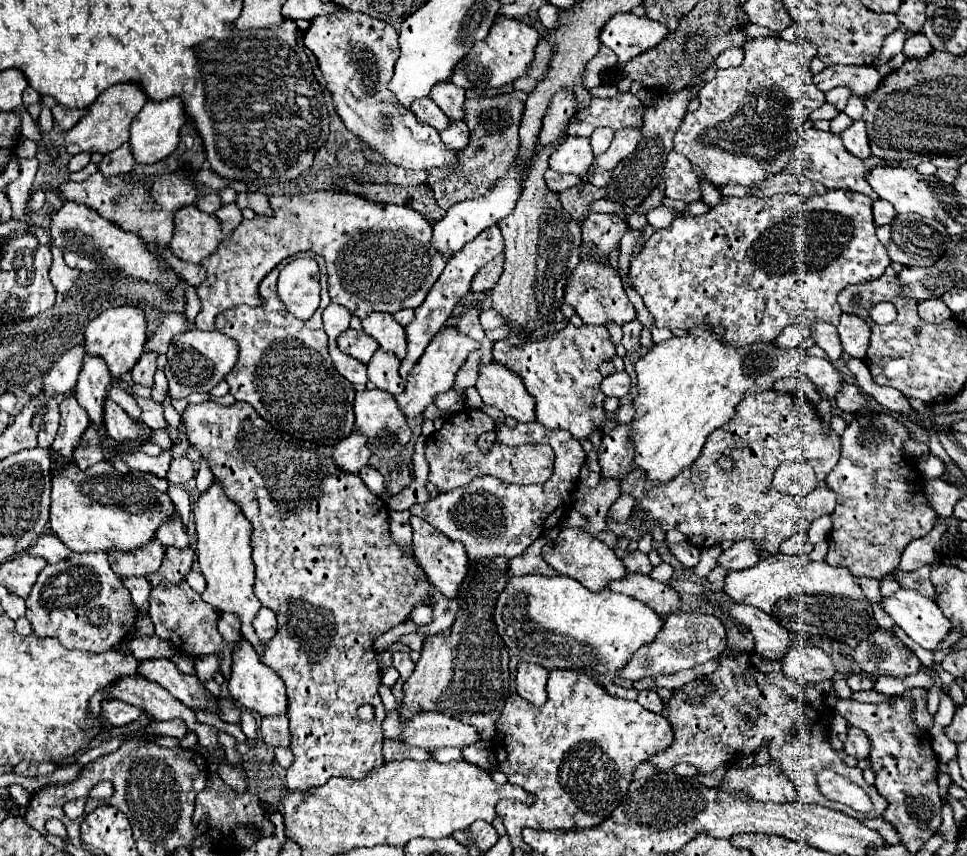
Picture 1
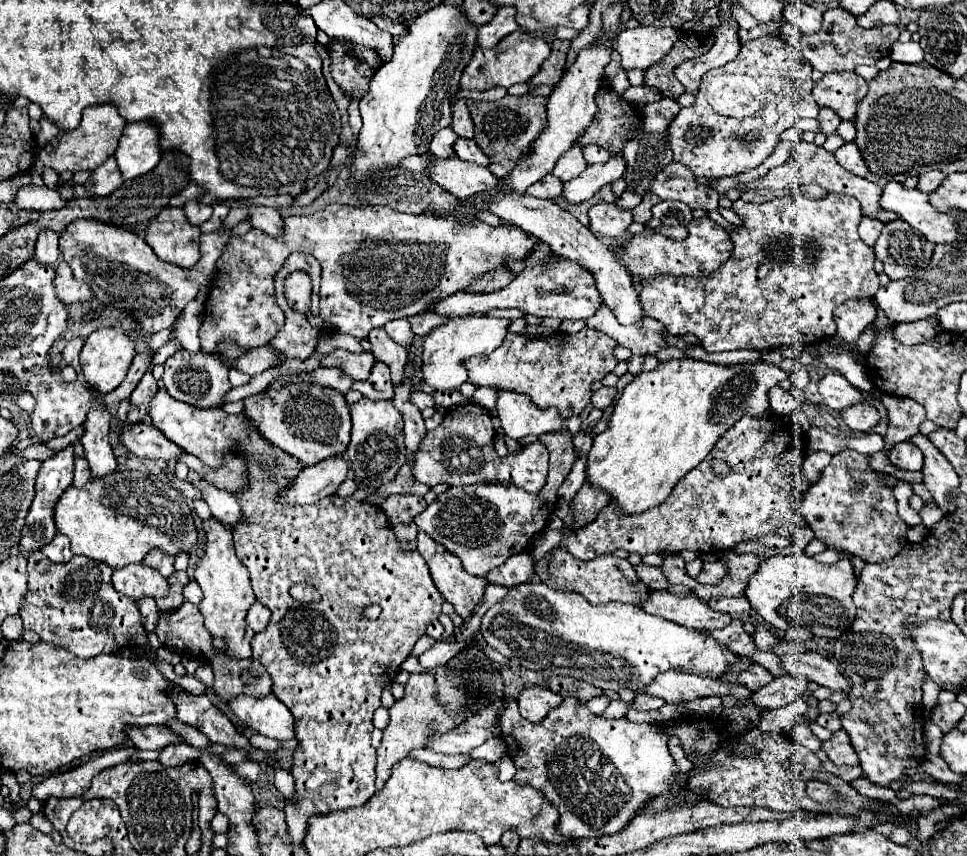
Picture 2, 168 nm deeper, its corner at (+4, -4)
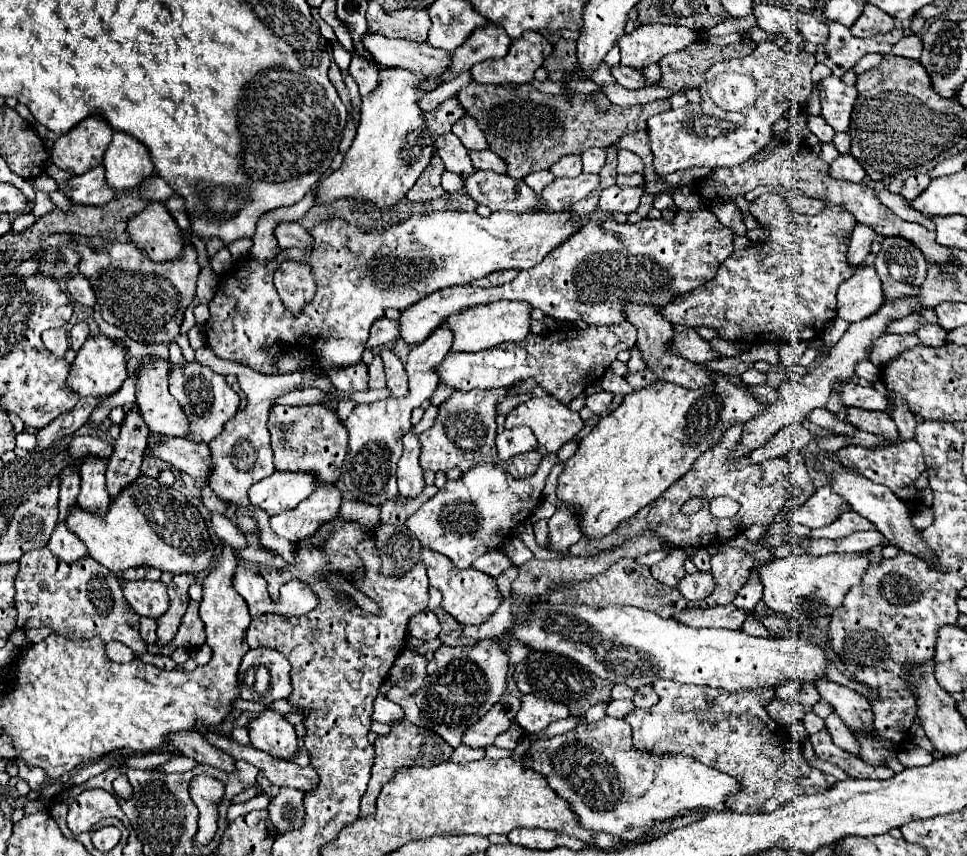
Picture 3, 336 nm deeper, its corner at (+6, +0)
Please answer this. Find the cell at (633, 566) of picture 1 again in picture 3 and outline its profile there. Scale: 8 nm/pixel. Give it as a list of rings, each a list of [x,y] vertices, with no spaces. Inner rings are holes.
[[[676,548],[676,550],[670,552],[670,556],[668,556],[666,560],[662,560],[662,562],[658,562],[656,566],[650,568],[650,570],[652,570],[652,576],[654,576],[658,582],[662,582],[662,584],[666,584],[666,586],[670,586],[670,588],[676,588],[678,582],[686,576],[684,560],[686,560],[684,550],[682,550],[682,548]]]

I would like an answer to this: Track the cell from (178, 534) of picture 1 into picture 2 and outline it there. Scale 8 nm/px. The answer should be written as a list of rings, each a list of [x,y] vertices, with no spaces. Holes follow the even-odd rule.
[[[150,550],[144,558],[144,564],[156,568],[164,578],[174,572],[174,558],[170,554],[160,554],[160,550]]]

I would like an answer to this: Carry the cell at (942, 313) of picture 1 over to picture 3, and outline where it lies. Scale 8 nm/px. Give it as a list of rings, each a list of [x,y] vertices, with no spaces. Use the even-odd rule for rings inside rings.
[[[884,334],[880,338],[874,340],[874,346],[868,354],[868,360],[882,368],[886,364],[890,364],[898,354],[902,354],[904,350],[908,348],[914,348],[918,344],[918,338],[914,334],[908,334],[908,336],[898,336],[898,334]]]

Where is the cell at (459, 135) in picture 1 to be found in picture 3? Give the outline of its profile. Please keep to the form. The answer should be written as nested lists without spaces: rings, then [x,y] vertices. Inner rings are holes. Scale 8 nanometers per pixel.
[[[484,150],[484,152],[470,152],[472,164],[476,166],[476,170],[490,170],[496,174],[506,174],[506,162],[502,162],[500,156],[496,156],[492,150]]]

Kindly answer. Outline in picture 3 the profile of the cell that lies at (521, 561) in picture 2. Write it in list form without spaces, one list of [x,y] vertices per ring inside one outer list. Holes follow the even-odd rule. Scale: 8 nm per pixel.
[[[494,550],[494,552],[490,552],[490,554],[484,554],[482,558],[476,558],[472,568],[482,570],[484,574],[496,578],[502,570],[506,570],[506,568],[510,568],[510,566],[512,566],[512,564],[510,564],[508,556],[506,556],[504,552],[500,552],[500,550]]]

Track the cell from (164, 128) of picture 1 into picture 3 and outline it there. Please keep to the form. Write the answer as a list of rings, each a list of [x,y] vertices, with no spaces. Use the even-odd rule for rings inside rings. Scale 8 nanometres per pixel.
[[[114,132],[102,166],[106,170],[106,182],[114,192],[130,190],[154,174],[146,146],[124,132]]]

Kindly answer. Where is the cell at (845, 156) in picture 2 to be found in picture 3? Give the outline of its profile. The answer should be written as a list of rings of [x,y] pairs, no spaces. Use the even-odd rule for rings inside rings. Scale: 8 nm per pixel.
[[[842,154],[838,156],[832,164],[828,174],[836,180],[848,180],[848,182],[862,182],[866,172],[864,168],[856,162],[856,158],[852,154]]]

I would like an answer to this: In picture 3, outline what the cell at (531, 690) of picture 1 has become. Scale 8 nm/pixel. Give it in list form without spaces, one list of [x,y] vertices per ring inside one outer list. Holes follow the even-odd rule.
[[[526,694],[522,696],[522,708],[516,714],[516,724],[526,734],[538,734],[554,720],[568,718],[568,716],[570,716],[570,710],[564,704],[540,700],[540,698],[534,698],[532,694]]]

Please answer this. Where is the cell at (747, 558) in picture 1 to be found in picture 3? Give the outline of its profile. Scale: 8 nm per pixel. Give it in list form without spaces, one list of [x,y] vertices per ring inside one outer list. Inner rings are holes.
[[[696,572],[686,576],[678,584],[678,592],[688,600],[688,602],[702,602],[708,598],[714,590],[714,578],[708,572]]]

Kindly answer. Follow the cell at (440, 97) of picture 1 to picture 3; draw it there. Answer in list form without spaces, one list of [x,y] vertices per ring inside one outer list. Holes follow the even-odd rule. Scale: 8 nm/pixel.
[[[468,114],[452,126],[452,132],[462,140],[462,144],[464,144],[468,150],[486,150],[486,148],[488,148],[486,136],[482,134],[482,130],[480,130],[478,124],[474,122],[474,118],[470,118]]]

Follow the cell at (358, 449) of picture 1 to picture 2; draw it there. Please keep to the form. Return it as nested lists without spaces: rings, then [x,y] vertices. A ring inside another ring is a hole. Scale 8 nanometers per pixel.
[[[326,458],[316,466],[304,468],[296,478],[294,486],[284,492],[278,502],[284,504],[316,504],[318,500],[334,494],[348,476],[348,462],[340,458]]]

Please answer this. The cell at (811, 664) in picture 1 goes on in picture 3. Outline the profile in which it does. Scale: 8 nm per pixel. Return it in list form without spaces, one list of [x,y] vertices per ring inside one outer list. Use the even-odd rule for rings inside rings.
[[[790,680],[790,682],[776,688],[776,698],[782,702],[792,702],[792,698],[798,694],[798,690],[800,690],[800,682]]]

